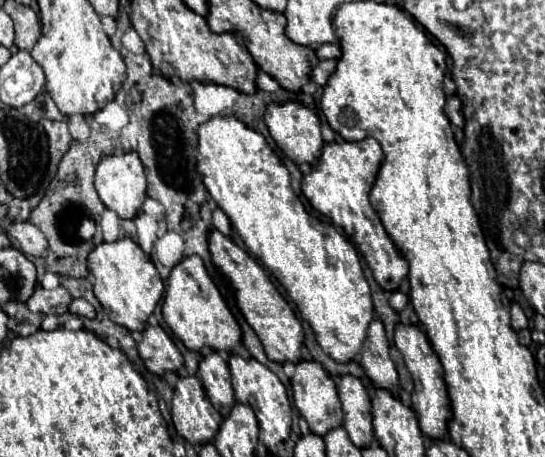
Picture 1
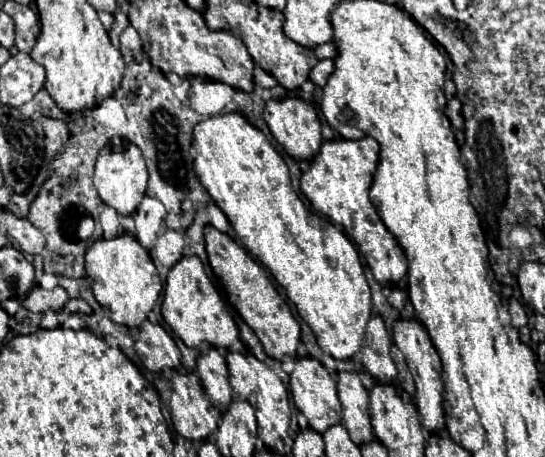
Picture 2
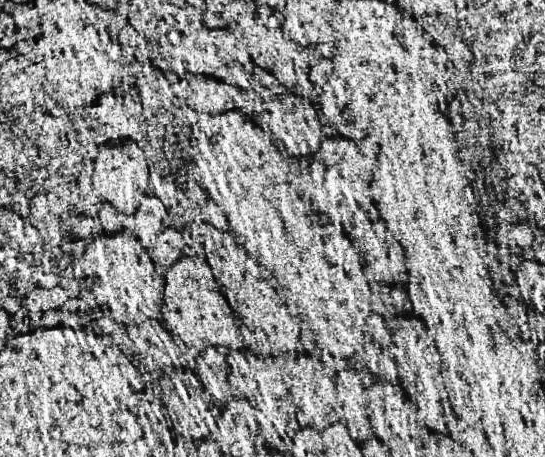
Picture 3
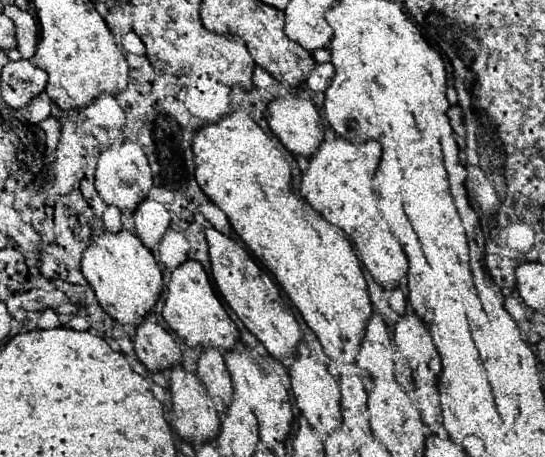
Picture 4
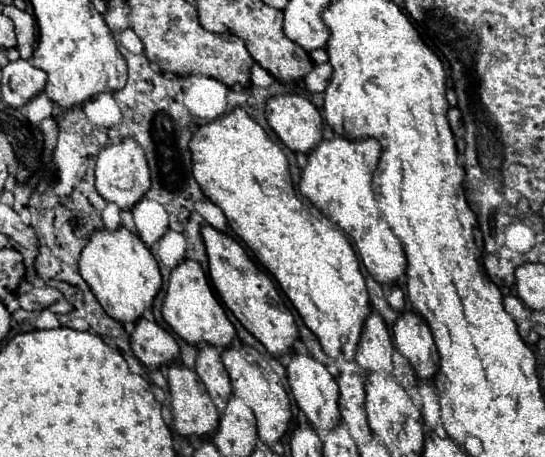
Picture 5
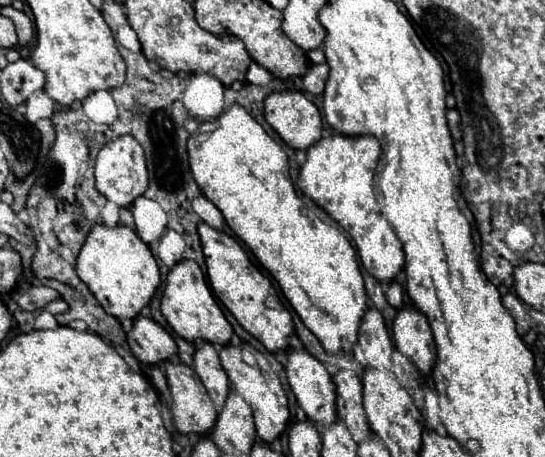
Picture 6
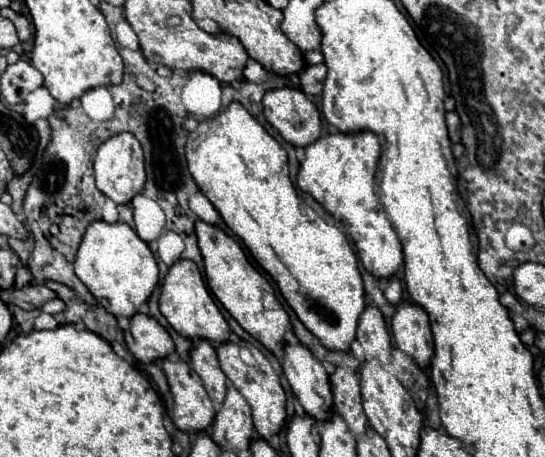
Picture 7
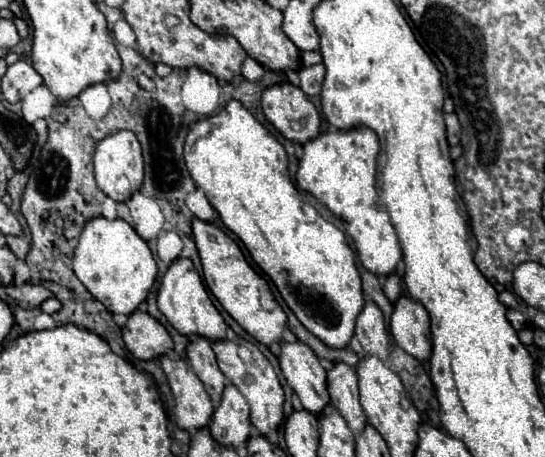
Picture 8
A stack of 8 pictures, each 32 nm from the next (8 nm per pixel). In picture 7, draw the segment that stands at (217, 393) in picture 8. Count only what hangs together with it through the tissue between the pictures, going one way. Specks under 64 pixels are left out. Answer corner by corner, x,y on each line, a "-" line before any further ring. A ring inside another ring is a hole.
194,340
192,348
190,348
190,364
192,364
194,372
200,376
200,380
204,382
208,396
216,404
222,404
224,392
226,392
226,376
218,366
218,358
216,358
216,350
214,350
212,342

